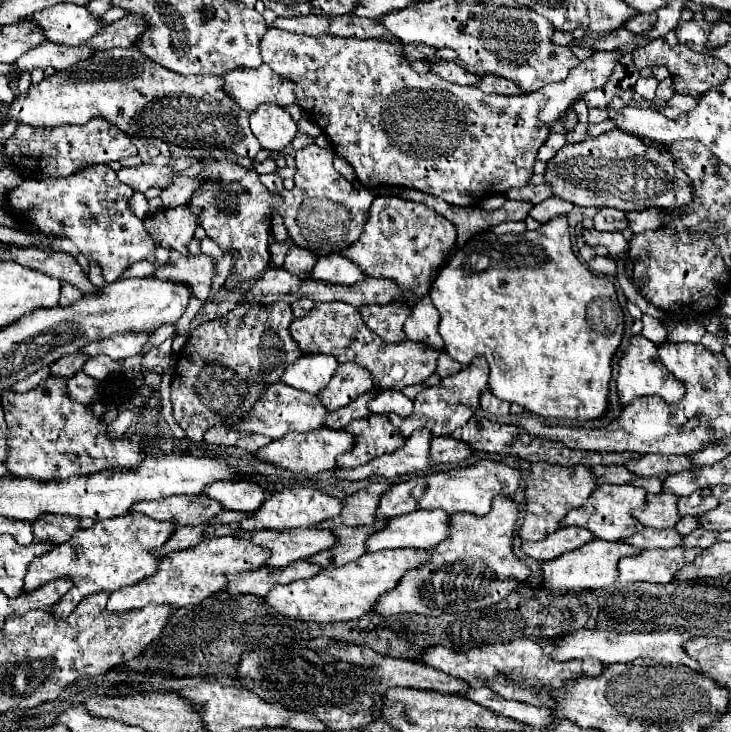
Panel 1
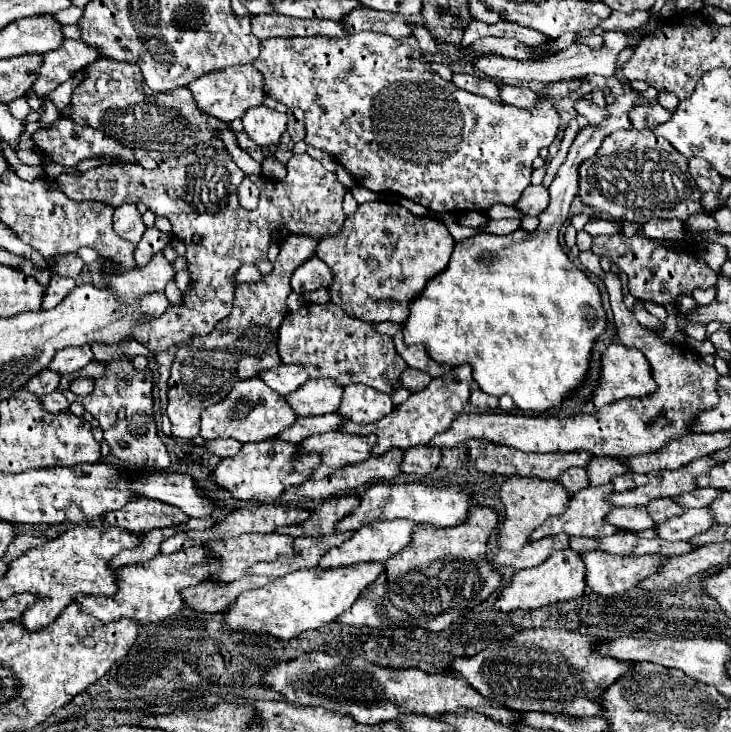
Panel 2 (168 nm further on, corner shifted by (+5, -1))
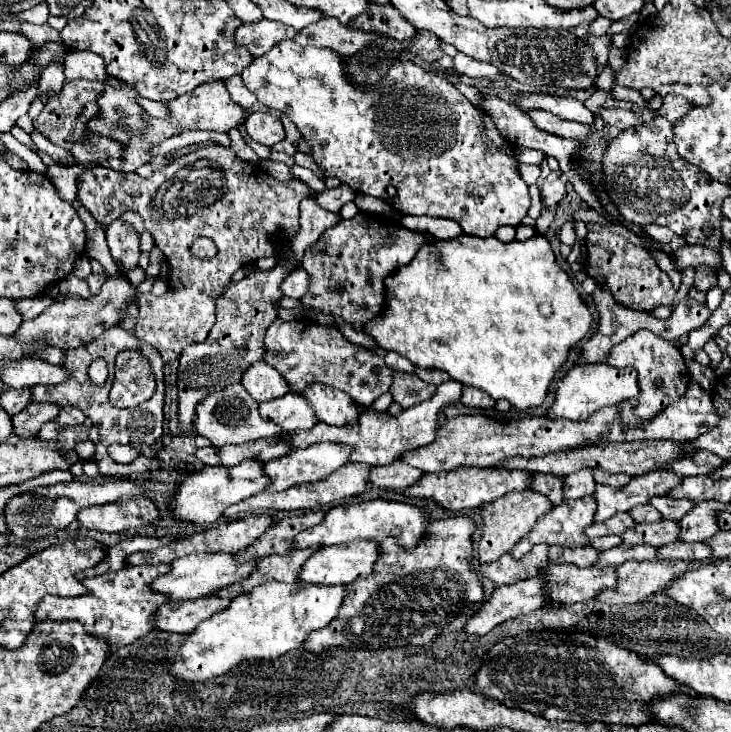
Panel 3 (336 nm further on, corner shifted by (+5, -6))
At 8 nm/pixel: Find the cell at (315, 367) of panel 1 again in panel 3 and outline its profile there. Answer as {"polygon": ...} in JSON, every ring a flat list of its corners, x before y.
{"polygon":[[263,360,245,372,241,384,249,394,253,394,253,398,257,398,257,402,269,402,291,392,289,382,285,382,285,378]]}

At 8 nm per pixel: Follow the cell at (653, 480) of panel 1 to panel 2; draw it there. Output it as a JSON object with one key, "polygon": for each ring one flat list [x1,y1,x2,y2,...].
{"polygon":[[623,473,623,475,617,475,611,479,615,491,627,491,631,487,635,487,635,481,633,481,633,475,631,473]]}

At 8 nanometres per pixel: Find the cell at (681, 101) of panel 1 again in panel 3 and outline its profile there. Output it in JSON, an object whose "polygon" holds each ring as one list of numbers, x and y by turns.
{"polygon":[[611,108,611,110,601,110,601,116,605,120,605,126,617,128,617,130,627,130,631,126,643,124,643,116,635,114,633,110,623,110,623,108]]}

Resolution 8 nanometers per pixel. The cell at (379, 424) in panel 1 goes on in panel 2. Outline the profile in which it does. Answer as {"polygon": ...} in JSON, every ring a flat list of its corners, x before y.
{"polygon":[[339,431,313,435,301,441,301,449,305,449,305,453,321,453,321,465,313,471,313,479,323,479,331,475,335,469,365,461,371,455,373,445,375,437,371,435,361,437,345,435]]}

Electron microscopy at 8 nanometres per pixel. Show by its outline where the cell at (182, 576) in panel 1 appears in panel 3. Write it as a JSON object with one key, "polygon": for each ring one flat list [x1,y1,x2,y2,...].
{"polygon":[[169,564,159,566,129,566,119,572,105,572,95,578,83,580,89,588,89,594,77,598,61,598,61,596,45,596,37,606,39,620,79,620,89,634,105,638,111,646,125,646,133,640,149,634,155,626,155,612,161,604,169,600,169,596,151,588,151,582,165,572,169,572]]}

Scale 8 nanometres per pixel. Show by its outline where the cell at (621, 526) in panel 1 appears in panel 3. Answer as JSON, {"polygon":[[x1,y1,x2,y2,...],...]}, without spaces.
{"polygon":[[593,496,567,500,561,506,549,510,549,514,541,516,535,528,527,538,513,546,511,556,523,558,535,544,557,544,557,546,585,546,589,538,585,538,585,528,593,524,597,510,597,500]]}

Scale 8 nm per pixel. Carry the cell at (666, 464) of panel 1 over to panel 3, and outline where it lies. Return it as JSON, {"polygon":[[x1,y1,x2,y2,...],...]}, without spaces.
{"polygon":[[585,468,577,474,571,474,565,478,565,500,569,498,581,498,581,496,593,496,595,494,595,478,593,470]]}

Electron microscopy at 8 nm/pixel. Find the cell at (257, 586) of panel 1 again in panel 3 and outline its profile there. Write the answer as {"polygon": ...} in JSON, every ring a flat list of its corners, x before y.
{"polygon":[[203,596,197,600,183,602,165,602,157,610,155,628,167,632,193,632,201,622,211,618,217,610,227,608,233,598,221,596]]}

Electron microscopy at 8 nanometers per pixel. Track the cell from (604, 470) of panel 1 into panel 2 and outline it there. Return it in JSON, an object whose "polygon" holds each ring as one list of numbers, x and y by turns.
{"polygon":[[573,467,567,469,565,473,561,473,561,477,557,479,561,481,561,485,565,485,565,491,569,493,569,497,573,497,577,491,581,491,583,487,587,487,587,473,583,467]]}

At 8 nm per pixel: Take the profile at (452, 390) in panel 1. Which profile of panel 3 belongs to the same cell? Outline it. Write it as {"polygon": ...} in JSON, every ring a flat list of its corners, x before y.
{"polygon":[[447,380,445,384,437,386,437,392,429,400,403,410,399,416,391,416,389,412,369,410,369,414,365,414,365,418,361,418,361,422,357,422,357,426,337,428,337,426,329,426,325,422,319,422,311,430,289,432,289,434,283,434,283,438,293,438,293,448,305,448,305,446,311,446,311,444,317,444,317,442,343,442,343,444,353,446,353,452,349,456,351,462,367,464,367,466,391,464,397,458,401,458,401,454,433,442,435,432,439,428,439,424,437,424,439,414,443,412,443,408,459,402,461,388,463,386,457,380]]}

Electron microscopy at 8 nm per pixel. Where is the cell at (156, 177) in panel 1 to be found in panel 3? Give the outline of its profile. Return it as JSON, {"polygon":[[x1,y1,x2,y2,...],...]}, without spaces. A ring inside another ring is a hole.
{"polygon":[[219,144,177,158,155,170,151,178,139,178,135,172,121,174,99,166,79,176,77,188,81,204,103,228,127,210,141,214,145,230,151,232,155,244,163,250,165,258,169,258,169,290,161,298,141,294,137,300,141,314,135,326,137,338,157,348,165,362,177,360,181,348,191,342,203,342,209,336,209,330,217,320,217,300,223,296,225,284,229,284,233,272,245,264,267,256,267,236,277,236,279,228,287,238,297,234,299,205,303,200,313,198,329,212,339,212,345,202,355,200,355,192,345,184,315,192,299,178,279,182,257,164,239,160,231,148],[199,236,207,236,215,242,217,254,213,258,201,260,189,254,189,244]]}

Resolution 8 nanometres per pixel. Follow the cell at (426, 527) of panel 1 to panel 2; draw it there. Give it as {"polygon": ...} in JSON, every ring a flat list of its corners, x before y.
{"polygon":[[407,519,377,521,377,523,371,523,371,525,363,525,343,545,329,549,329,553,325,553,325,557,321,557,317,567,321,567,321,569,337,569,337,567,345,567,345,565,353,565,353,563,365,563,365,561,387,561,389,557,399,553,405,545,409,545,413,525,415,523,407,521]]}

